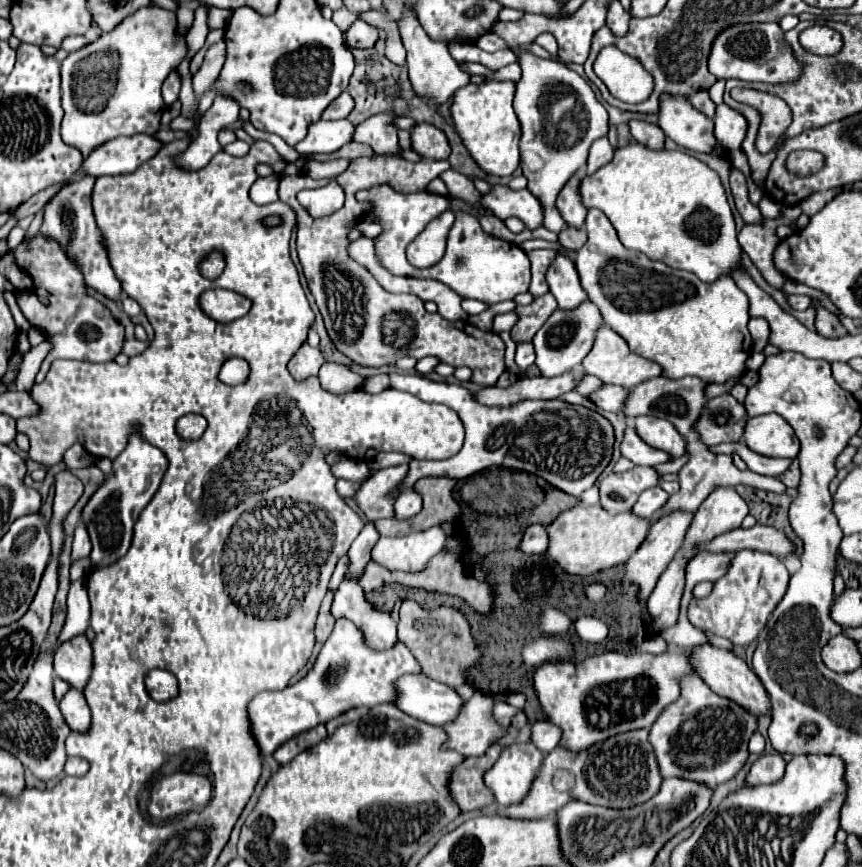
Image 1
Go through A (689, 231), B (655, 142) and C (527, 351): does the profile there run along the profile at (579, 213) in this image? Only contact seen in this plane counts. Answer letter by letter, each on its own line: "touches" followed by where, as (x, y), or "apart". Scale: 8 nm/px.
A: touches (580, 194)
B: apart
C: apart

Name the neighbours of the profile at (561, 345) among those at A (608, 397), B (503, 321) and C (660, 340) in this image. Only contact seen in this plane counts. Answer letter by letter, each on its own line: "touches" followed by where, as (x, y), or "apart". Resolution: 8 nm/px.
A: apart
B: apart
C: touches (597, 309)

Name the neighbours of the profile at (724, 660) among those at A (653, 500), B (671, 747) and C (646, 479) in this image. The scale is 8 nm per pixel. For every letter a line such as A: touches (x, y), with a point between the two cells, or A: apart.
A: apart
B: touches (725, 696)
C: apart

